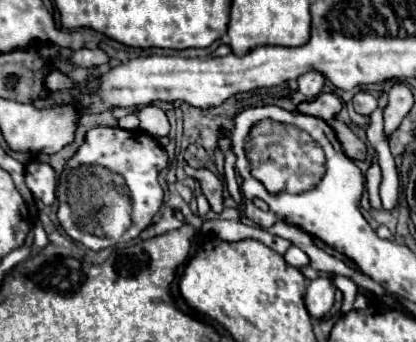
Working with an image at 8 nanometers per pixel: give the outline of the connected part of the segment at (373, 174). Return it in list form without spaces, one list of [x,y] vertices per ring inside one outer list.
[[[373,155],[371,165],[369,165],[369,169],[367,169],[367,175],[365,175],[365,187],[367,187],[369,203],[371,203],[373,209],[379,209],[379,207],[381,207],[379,183],[381,183],[381,167],[379,167],[379,163],[377,163],[377,155]]]

